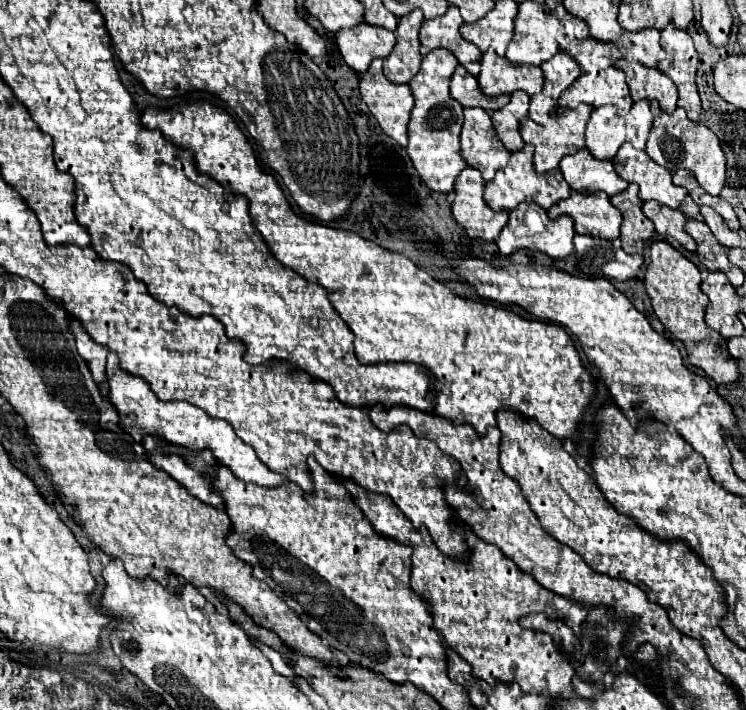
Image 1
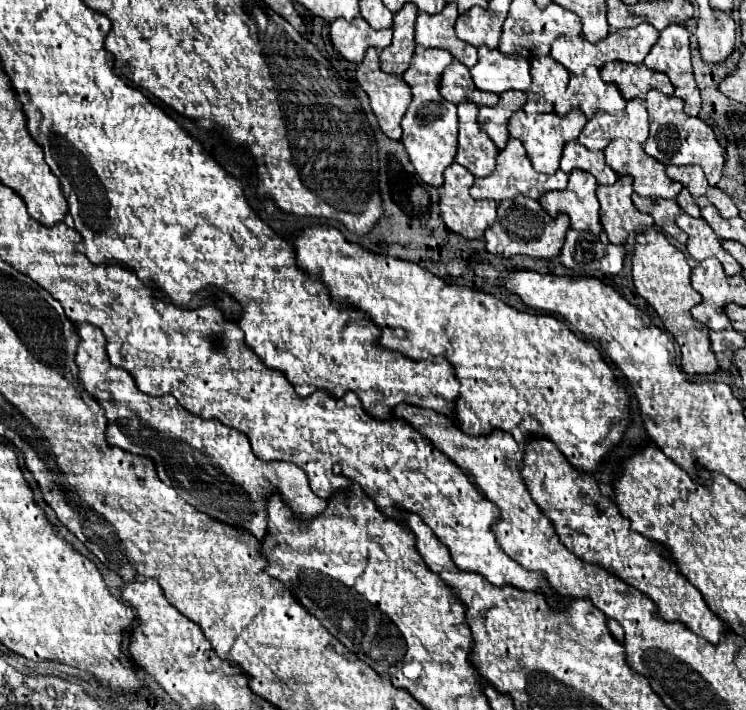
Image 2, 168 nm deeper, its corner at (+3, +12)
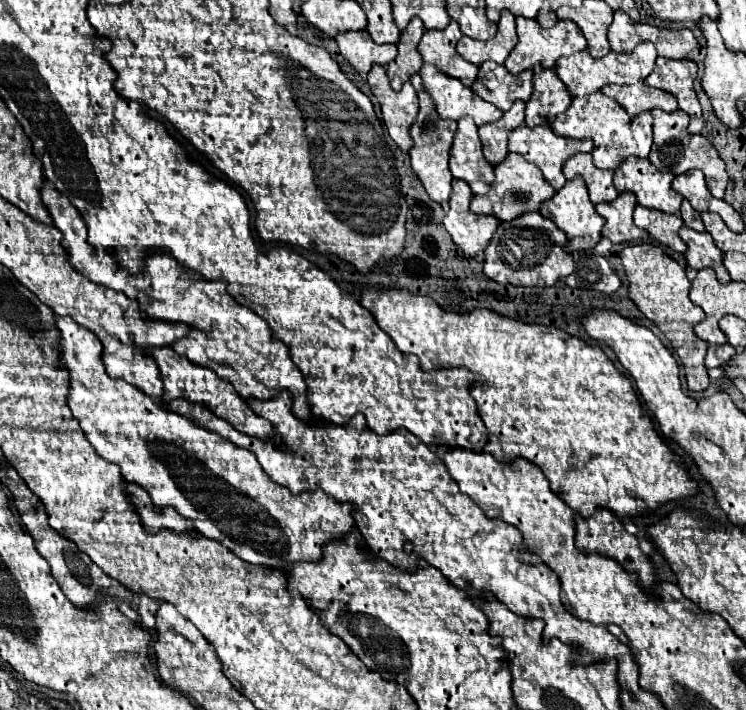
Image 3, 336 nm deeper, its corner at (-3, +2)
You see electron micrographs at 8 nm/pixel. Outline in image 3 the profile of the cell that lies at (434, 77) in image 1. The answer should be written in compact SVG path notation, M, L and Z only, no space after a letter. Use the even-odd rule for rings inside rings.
M420 88L418 98L420 98L420 112L418 112L416 122L410 128L412 138L414 138L414 148L410 150L412 170L418 174L420 182L424 184L424 188L426 188L426 192L432 200L446 202L450 198L452 174L450 174L450 168L448 168L448 158L450 158L450 148L452 148L452 136L454 136L454 130L456 130L456 122L454 120L442 120L436 114L426 90Z

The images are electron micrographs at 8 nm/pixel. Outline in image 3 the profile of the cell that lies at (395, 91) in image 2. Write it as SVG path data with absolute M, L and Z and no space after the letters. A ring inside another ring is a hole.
M372 66L368 74L368 84L372 88L372 94L380 102L390 138L400 146L402 152L408 152L414 146L410 138L410 126L414 124L418 114L418 96L414 86L406 82L400 92L394 92L382 66Z

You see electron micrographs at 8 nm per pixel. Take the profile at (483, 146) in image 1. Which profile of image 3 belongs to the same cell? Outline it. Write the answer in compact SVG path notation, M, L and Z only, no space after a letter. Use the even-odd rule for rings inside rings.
M472 118L458 120L450 152L450 170L454 178L460 178L470 186L472 194L486 194L494 180L494 168L482 154L478 126Z

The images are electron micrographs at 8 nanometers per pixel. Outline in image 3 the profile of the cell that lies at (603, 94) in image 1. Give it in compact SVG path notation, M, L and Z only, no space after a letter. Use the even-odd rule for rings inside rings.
M582 96L574 98L570 108L564 112L566 118L556 118L552 124L554 134L566 138L592 138L594 146L606 142L616 130L630 124L630 116L614 98L608 96Z

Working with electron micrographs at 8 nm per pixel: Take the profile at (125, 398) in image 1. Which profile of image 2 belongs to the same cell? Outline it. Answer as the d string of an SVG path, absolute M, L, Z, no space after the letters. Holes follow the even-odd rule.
M76 324L76 328L80 334L76 352L80 380L88 392L98 396L96 400L100 400L106 410L108 442L126 452L152 458L160 480L176 488L178 496L196 510L240 530L248 530L258 540L266 534L264 496L268 496L268 492L280 492L302 520L310 520L324 510L324 500L314 496L308 488L308 478L296 464L264 462L256 458L248 444L248 436L242 432L216 418L206 420L182 406L170 406L168 396L160 402L158 398L140 392L132 374L108 362L106 336L100 328L92 324ZM134 418L140 422L140 428L134 428Z

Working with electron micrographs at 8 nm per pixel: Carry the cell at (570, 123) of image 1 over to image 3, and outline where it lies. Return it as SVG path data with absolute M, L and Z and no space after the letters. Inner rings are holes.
M518 126L514 128L510 134L508 134L508 152L516 152L520 156L524 156L528 162L536 164L542 174L544 174L544 180L554 188L554 190L560 190L566 182L564 174L562 174L562 162L578 152L592 152L592 142L590 140L572 140L572 138L562 138L562 136L556 136L548 126Z

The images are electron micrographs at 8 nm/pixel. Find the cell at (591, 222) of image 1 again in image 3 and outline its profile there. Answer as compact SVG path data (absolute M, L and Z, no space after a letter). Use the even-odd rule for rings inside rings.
M572 178L564 184L562 190L558 190L550 200L542 202L540 206L540 214L550 218L568 238L568 246L566 250L568 252L574 252L574 250L586 250L586 248L594 248L600 240L600 230L604 226L604 218L596 212L594 204L590 202L588 198L588 190L586 190L586 184L582 182L582 178Z

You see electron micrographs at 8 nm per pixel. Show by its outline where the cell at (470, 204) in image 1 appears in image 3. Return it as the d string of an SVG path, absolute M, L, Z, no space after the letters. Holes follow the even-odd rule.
M452 180L450 212L444 218L444 228L464 256L476 256L482 252L498 228L498 220L494 216L470 212L470 200L470 188L462 180Z

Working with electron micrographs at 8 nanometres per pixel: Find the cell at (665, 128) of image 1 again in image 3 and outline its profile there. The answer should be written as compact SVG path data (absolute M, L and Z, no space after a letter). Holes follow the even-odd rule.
M652 110L652 116L654 116L654 146L648 156L650 162L658 170L670 170L672 174L682 174L682 172L698 168L704 172L706 184L708 184L708 190L712 192L712 196L722 198L726 184L728 184L728 174L726 174L724 162L720 160L716 148L704 136L688 134L688 130L686 130L688 118L686 118L686 114L682 114L682 110L674 110L674 112Z

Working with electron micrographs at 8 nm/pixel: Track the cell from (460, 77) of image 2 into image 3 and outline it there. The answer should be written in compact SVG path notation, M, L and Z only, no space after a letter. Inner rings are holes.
M432 64L422 66L420 78L422 78L426 92L432 98L436 112L442 118L458 120L462 116L472 116L476 126L482 126L486 122L494 122L502 116L502 112L494 104L478 98L478 94L474 94L470 88L462 86L462 82L458 82L458 78L450 78L448 74L440 72Z

